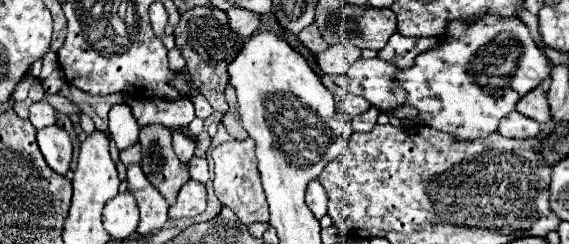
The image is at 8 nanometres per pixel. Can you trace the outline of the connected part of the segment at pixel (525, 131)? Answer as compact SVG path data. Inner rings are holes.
M512 111L500 121L498 133L504 137L514 137L514 139L528 139L528 137L538 137L540 135L540 125L532 121L530 117L524 117L518 111Z

